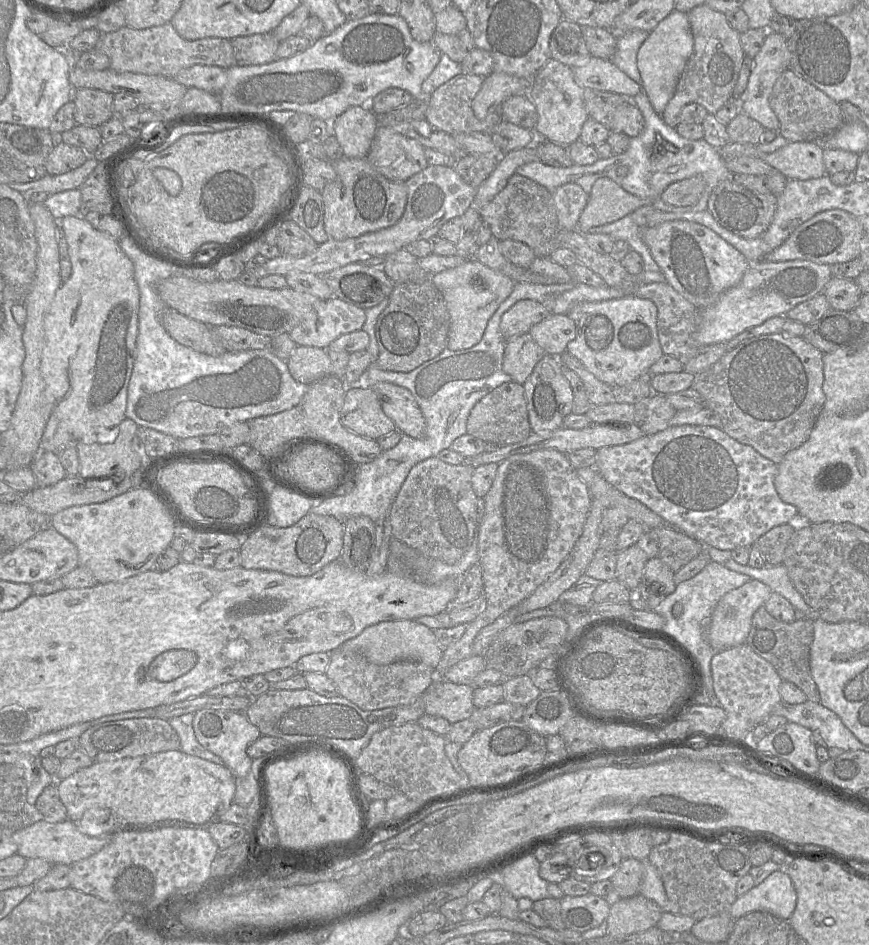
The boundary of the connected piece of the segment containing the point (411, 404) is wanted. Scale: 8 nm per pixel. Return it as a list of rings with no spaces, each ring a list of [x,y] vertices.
[[[378,382],[371,388],[384,414],[394,422],[396,430],[412,438],[425,436],[424,416],[408,389],[389,382]]]

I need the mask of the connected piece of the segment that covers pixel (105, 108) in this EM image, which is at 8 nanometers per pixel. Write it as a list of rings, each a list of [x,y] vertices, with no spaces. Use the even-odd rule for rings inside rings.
[[[95,88],[75,89],[72,95],[75,123],[99,127],[107,122],[114,116],[113,95]]]

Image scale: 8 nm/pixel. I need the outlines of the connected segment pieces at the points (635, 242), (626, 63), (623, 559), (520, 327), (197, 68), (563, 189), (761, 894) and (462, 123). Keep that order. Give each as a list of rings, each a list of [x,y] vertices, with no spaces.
[[[631,214],[601,226],[588,229],[589,234],[607,234],[614,240],[626,241],[630,250],[636,251],[643,259],[644,271],[661,272],[660,267],[653,259],[649,248],[642,239],[642,230],[645,227],[639,227],[632,219]]]
[[[632,30],[618,38],[616,52],[611,58],[621,71],[642,86],[642,78],[637,67],[637,53],[650,32]]]
[[[637,544],[619,552],[616,564],[616,579],[631,591],[635,591],[642,580],[648,560],[646,553]]]
[[[530,299],[519,300],[502,315],[500,332],[507,342],[528,333],[532,326],[549,315],[549,311],[539,302]]]
[[[197,64],[182,69],[174,79],[186,88],[195,87],[218,95],[225,84],[225,70],[219,66]]]
[[[566,183],[552,192],[558,223],[561,229],[578,230],[579,218],[587,205],[589,195],[576,183]]]
[[[785,869],[772,872],[760,884],[731,905],[729,914],[735,920],[753,911],[765,911],[783,920],[789,920],[797,902],[794,884]]]
[[[461,73],[439,86],[428,98],[428,108],[425,120],[448,134],[454,136],[467,132],[490,132],[497,124],[503,121],[500,110],[478,119],[472,109],[472,102],[482,87],[485,77]]]

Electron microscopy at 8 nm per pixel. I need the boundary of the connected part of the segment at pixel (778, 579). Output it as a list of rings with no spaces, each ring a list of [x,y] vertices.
[[[733,558],[724,564],[728,569],[748,575],[751,579],[758,580],[766,584],[771,591],[785,597],[795,609],[803,612],[806,618],[816,620],[812,614],[811,608],[804,601],[800,593],[791,582],[787,568],[784,564],[766,565],[762,568],[753,568],[751,566],[737,563]]]

